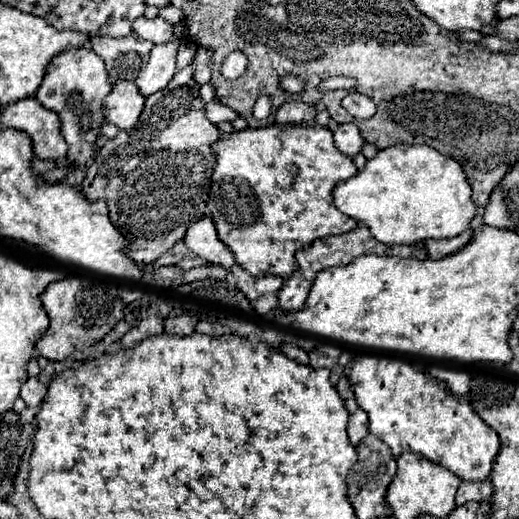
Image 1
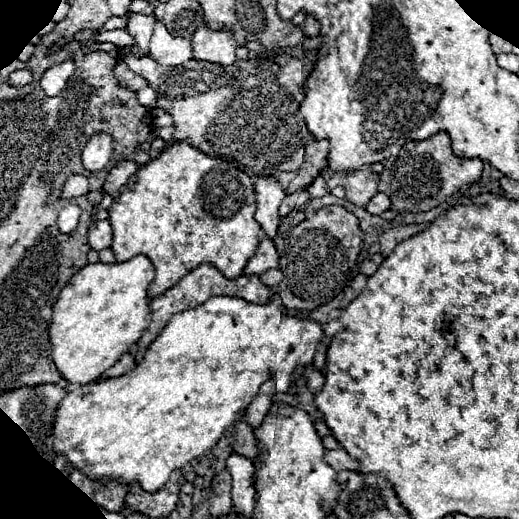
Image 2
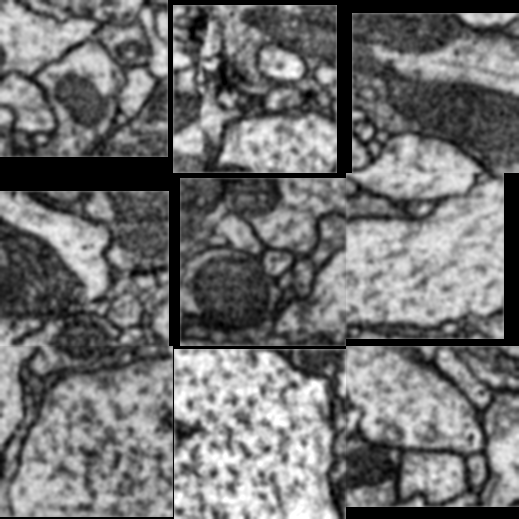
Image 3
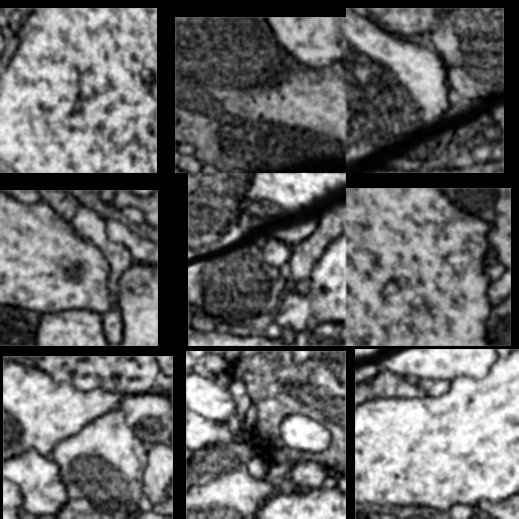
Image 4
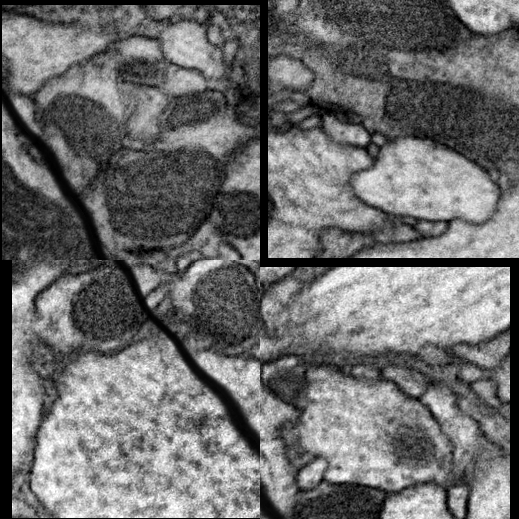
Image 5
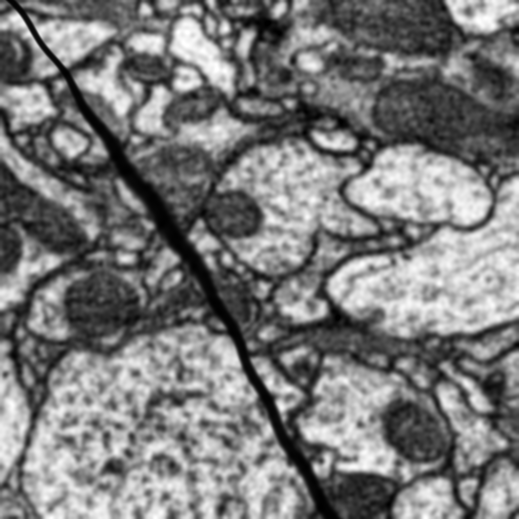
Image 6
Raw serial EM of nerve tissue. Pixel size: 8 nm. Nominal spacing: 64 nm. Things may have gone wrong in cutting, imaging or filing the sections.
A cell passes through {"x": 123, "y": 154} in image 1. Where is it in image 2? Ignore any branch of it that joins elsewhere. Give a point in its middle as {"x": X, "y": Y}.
{"x": 253, "y": 115}

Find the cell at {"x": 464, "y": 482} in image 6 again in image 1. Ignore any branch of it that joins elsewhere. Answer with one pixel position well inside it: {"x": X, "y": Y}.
{"x": 467, "y": 492}

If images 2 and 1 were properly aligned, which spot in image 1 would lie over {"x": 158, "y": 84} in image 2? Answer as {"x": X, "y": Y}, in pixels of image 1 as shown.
{"x": 197, "y": 85}

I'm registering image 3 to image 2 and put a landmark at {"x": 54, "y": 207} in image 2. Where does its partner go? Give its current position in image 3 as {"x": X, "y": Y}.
{"x": 368, "y": 75}

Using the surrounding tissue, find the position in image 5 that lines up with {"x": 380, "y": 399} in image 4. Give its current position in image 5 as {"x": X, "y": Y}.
{"x": 377, "y": 242}

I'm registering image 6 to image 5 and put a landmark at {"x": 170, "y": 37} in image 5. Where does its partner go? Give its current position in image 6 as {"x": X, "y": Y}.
{"x": 170, "y": 31}

